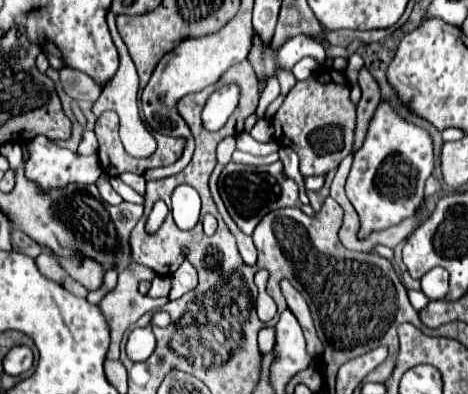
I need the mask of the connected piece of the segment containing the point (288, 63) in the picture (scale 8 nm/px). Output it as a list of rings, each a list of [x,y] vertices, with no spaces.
[[[255,32],[253,34],[253,48],[249,50],[249,62],[257,74],[259,80],[269,80],[277,74],[277,70],[291,70],[301,58],[311,56],[317,66],[323,66],[327,56],[321,46],[321,42],[305,38],[305,36],[295,36],[289,38],[281,48],[273,48],[273,42],[263,42],[261,36]]]

